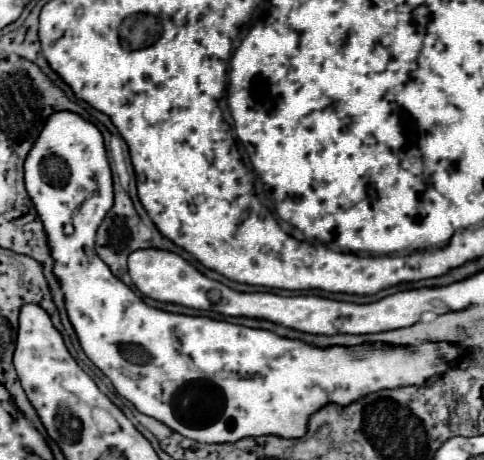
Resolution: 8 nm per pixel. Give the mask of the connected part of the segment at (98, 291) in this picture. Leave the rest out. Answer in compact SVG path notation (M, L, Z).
M60 110L46 120L42 134L24 162L24 182L48 234L56 260L54 274L62 284L66 312L84 354L138 412L156 418L186 438L210 444L238 442L266 434L302 438L302 434L306 434L306 418L326 406L326 402L346 406L346 402L354 402L354 398L362 398L362 394L372 394L374 390L418 386L418 382L426 382L426 378L434 378L434 374L442 374L442 370L450 366L450 362L442 362L442 358L458 358L458 350L454 350L450 342L422 342L422 346L414 346L414 350L398 350L398 346L354 346L354 350L328 346L322 350L302 340L282 338L272 330L248 328L208 316L164 312L144 304L120 278L114 278L94 250L96 230L112 208L112 172L100 130L76 112Z

